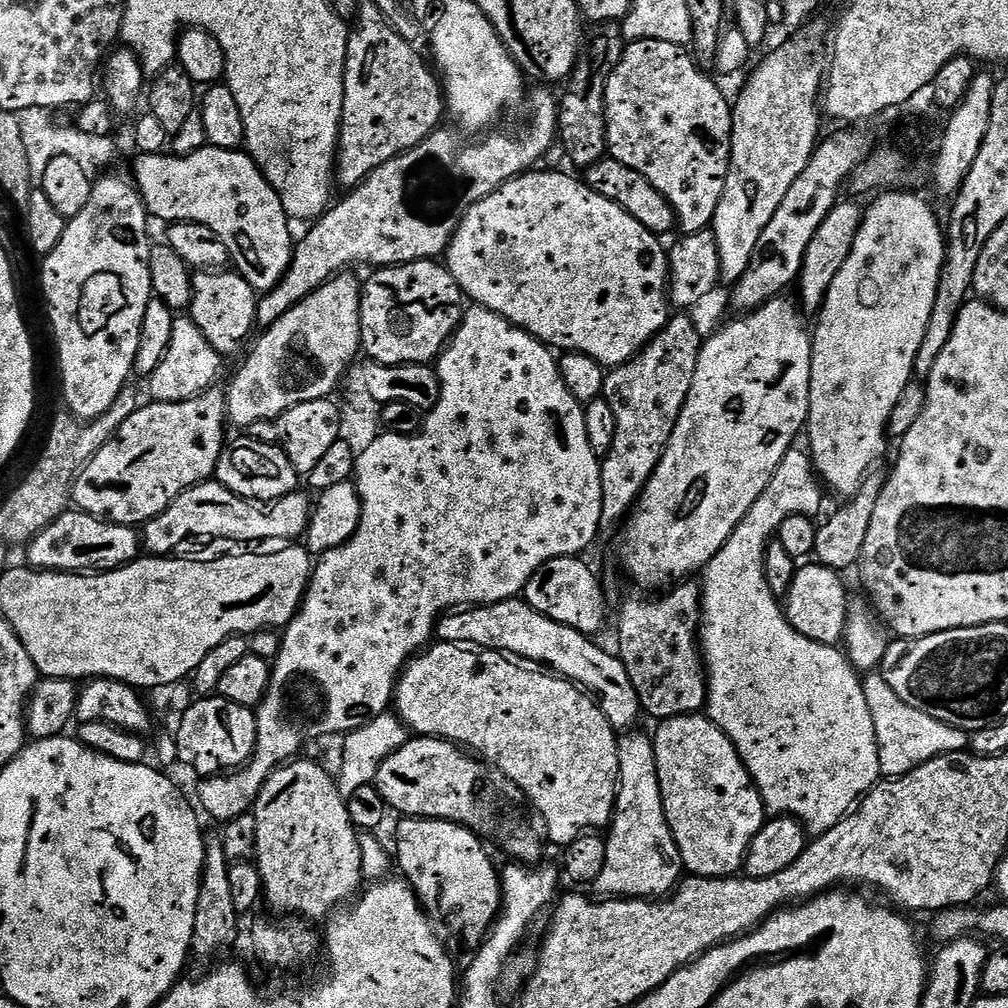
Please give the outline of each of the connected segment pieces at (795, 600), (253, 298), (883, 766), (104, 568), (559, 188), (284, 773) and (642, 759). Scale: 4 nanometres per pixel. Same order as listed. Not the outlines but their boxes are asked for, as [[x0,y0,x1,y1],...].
[[786,562,848,645],[190,270,258,358],[863,673,969,777],[26,510,142,574],[446,170,670,370],[254,759,366,921],[595,730,682,898]]

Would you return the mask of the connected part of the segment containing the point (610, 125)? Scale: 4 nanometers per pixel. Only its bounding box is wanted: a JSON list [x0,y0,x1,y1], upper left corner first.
[604,40,732,234]

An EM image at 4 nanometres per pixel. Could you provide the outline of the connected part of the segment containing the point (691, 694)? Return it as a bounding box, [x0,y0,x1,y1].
[616,582,708,722]

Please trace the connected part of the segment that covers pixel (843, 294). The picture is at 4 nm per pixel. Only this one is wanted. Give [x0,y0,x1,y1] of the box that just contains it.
[806,190,946,498]

